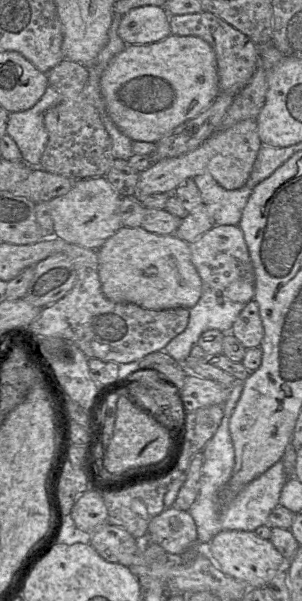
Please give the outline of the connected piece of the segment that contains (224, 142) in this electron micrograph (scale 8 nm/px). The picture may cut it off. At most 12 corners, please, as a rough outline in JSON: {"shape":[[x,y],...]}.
{"shape":[[257,118],[141,172],[133,198],[173,194],[201,174],[247,182],[262,146]]}

